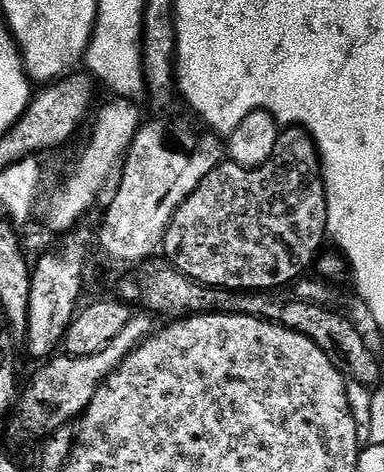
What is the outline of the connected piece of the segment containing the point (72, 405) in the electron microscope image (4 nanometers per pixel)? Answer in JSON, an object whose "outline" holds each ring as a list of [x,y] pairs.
{"outline":[[[141,313],[131,316],[121,330],[120,336],[116,336],[116,340],[112,344],[108,344],[108,348],[96,352],[96,356],[80,358],[55,356],[39,365],[42,367],[35,372],[34,383],[27,390],[25,387],[21,391],[16,403],[18,426],[28,437],[38,438],[37,440],[45,439],[46,435],[51,434],[53,430],[71,425],[75,419],[86,413],[92,396],[96,396],[96,392],[102,387],[104,380],[108,380],[108,376],[112,376],[112,372],[116,372],[116,368],[120,368],[123,360],[140,343],[145,342],[151,334],[155,333],[156,325],[154,326],[153,322],[155,319],[149,313]]]}

